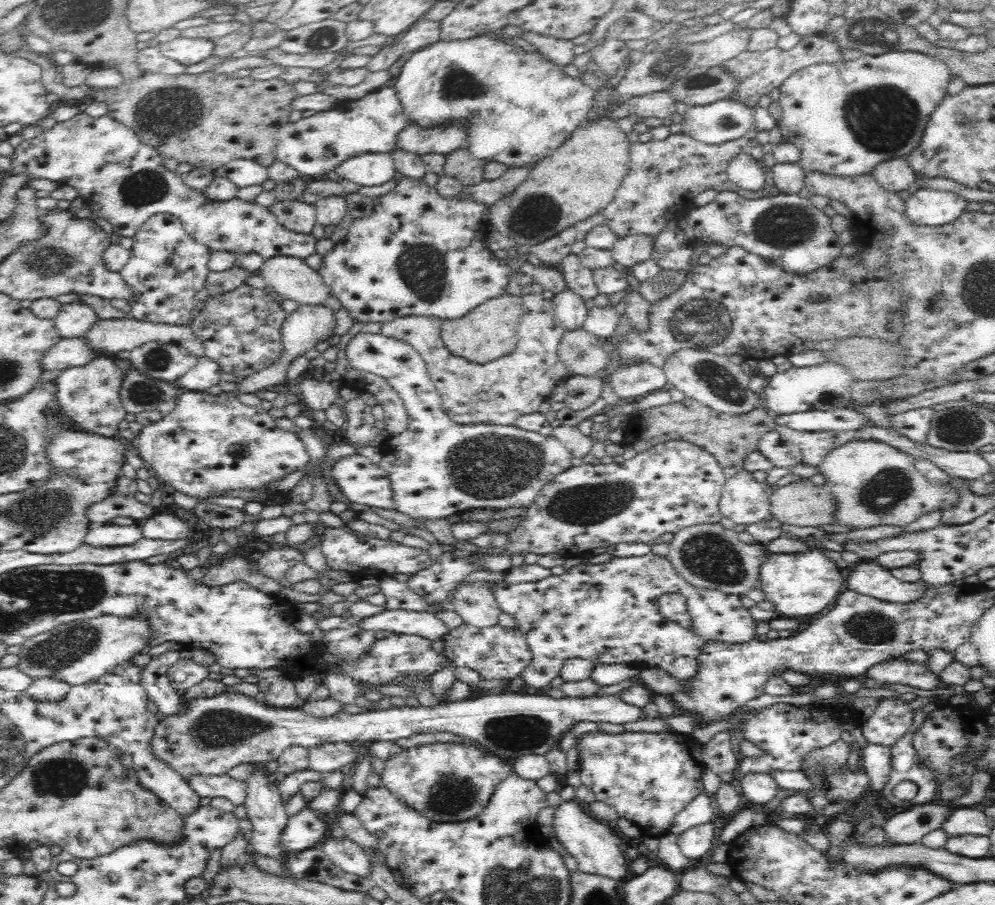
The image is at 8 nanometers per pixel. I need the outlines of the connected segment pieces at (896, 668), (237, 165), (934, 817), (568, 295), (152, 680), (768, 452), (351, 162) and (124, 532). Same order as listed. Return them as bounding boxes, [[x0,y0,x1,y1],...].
[[864,658,941,690],[215,158,267,188],[884,802,953,845],[549,289,587,332],[140,650,182,717],[758,430,802,469],[333,153,398,186],[84,526,142,546]]

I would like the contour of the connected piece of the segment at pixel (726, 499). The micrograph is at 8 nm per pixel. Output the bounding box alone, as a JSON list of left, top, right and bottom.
[720,468,771,525]

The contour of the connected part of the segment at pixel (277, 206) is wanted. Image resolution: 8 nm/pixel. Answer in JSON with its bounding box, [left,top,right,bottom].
[269,200,317,234]

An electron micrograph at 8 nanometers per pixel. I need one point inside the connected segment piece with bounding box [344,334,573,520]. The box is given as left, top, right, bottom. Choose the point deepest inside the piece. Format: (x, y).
(437, 468)

